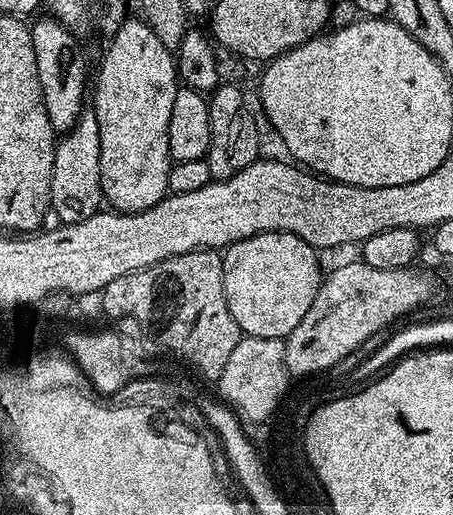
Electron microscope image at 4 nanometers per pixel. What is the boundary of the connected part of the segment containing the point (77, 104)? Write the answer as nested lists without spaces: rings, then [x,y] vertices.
[[[43,16],[30,26],[34,40],[34,60],[38,60],[38,84],[42,84],[42,100],[46,104],[46,116],[57,135],[63,136],[80,119],[86,109],[84,81],[90,74],[84,71],[84,58],[80,55],[77,35],[51,16]]]

